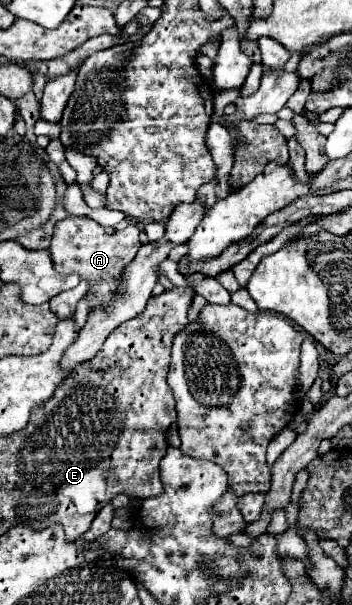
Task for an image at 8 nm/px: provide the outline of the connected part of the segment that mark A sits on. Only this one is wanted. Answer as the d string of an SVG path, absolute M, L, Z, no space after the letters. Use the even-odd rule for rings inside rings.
M67 217L67 219L57 221L49 251L51 251L57 271L61 271L61 275L79 273L81 279L87 279L91 283L89 291L93 291L93 285L99 283L95 289L95 299L91 301L91 309L95 309L101 303L107 303L111 293L117 291L117 281L119 281L125 265L139 251L139 247L141 247L139 229L135 224L128 225L125 232L124 230L116 231L109 235L105 231L105 227L99 225L97 221L93 221L91 217Z

